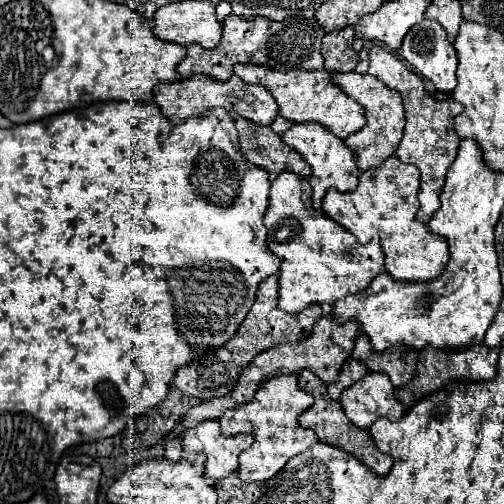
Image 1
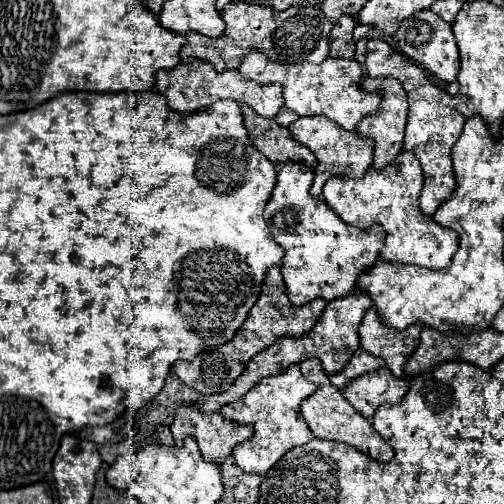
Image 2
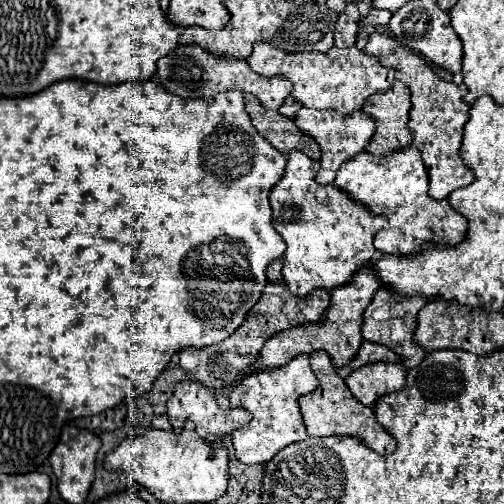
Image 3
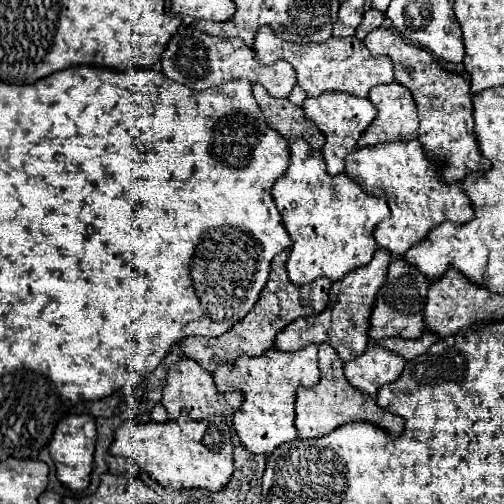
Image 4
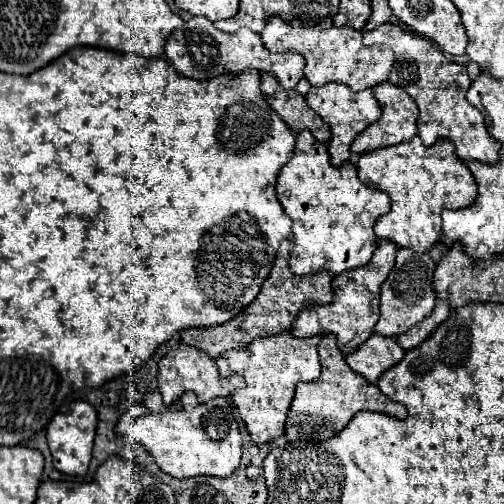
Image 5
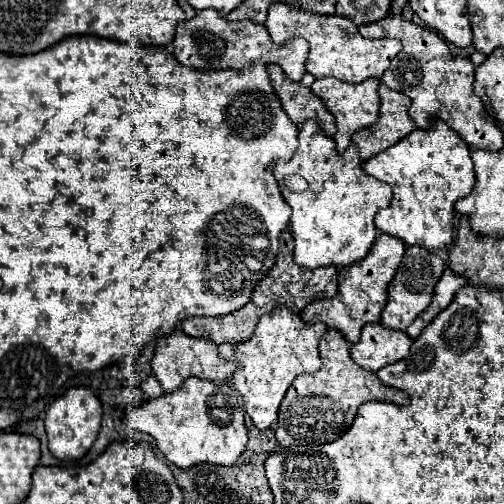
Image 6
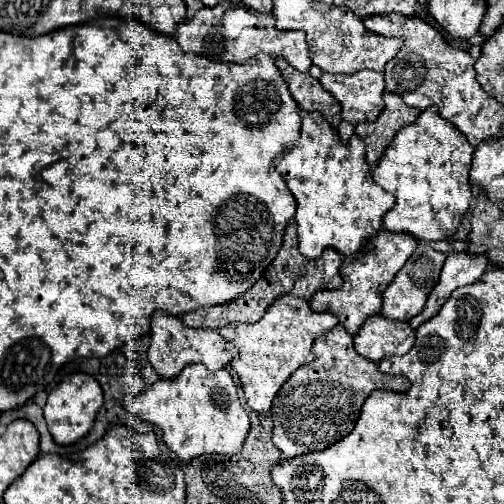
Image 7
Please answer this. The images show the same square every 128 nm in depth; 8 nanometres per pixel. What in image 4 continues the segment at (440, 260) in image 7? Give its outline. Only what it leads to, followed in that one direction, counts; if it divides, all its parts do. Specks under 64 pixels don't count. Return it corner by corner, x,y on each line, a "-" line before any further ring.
402,258
394,260
388,268
388,276
384,286
378,290
374,310
370,314
370,330
368,336
374,340
380,338
420,338
424,334
424,304
426,304
426,292
428,292
430,282
416,272
416,268
410,268
404,264

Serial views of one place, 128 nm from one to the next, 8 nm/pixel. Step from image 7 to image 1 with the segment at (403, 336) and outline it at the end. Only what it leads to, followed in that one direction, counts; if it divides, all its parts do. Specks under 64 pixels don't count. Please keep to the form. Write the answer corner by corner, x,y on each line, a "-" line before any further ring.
376,372
366,374
362,380
352,384
350,388
346,388
340,394
340,406
344,406
344,412
352,420
352,424
356,428
360,428
360,430
366,430
366,432
378,418
388,418
388,420
396,422
396,420
400,420
404,416
404,406
396,400
394,386
390,384
388,376
376,374

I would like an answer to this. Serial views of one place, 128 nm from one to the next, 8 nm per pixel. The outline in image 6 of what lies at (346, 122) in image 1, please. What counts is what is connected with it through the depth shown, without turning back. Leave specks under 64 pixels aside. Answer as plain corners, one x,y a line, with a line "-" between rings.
272,4
268,10
268,18
264,22
268,26
268,34
274,44
284,44
292,38
304,38
310,44
310,54
306,60
306,72
314,78
334,76
338,80
360,84
368,78
382,78
388,70
390,60
402,50
398,40
366,40
360,36
356,24
344,16
318,16
312,12
304,12
300,8
290,8
288,4

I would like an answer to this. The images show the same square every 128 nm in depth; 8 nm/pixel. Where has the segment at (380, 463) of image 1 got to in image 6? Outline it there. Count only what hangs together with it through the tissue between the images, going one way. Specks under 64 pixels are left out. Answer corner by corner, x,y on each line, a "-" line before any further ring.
328,330
322,336
318,348
322,358
322,368
314,374
296,376
296,380
292,382
290,390
282,400
276,424
276,440
280,446
312,444
318,440
316,436
326,436
326,434
328,438
340,438
350,428
358,412
358,406
370,400
392,402
398,406
410,404
406,392
384,386
376,374
354,364
348,352
348,342
340,332

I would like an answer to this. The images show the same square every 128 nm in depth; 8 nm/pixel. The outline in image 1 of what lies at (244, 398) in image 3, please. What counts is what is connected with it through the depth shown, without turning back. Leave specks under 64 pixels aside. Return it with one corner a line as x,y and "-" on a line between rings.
280,374
264,382
254,394
252,402
236,406
220,418
220,428
224,436
236,436
242,432
250,432
254,436
254,444
240,454
240,470
238,470
240,480
266,482
272,476
276,476
292,456
298,456
314,442
318,442
318,436
314,432
298,424
298,416
304,410
308,410
310,404
312,396
298,388
298,378
290,374

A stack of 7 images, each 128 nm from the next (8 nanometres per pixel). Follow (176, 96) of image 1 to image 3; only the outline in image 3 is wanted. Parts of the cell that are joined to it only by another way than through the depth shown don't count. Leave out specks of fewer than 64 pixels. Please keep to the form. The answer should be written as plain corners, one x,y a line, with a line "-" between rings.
178,46
168,56
160,58
156,76
168,92
182,96
186,100
188,98
214,98
218,92
236,88
236,90
242,90
242,92
256,96
260,100
260,104
270,110
278,110
282,106
284,98
292,90
292,84
282,76
274,76
274,78
256,76
248,68
246,60
224,60
224,58
218,60
214,54
204,52
200,46

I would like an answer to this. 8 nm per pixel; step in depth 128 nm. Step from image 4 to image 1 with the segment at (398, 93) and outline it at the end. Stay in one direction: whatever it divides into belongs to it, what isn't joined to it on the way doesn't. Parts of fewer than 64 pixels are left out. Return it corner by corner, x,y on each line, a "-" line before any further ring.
356,72
332,74
332,84
334,82
338,84
338,88
342,88
344,94
348,94
354,102
358,102
366,114
366,126
344,140
344,144
356,154
358,170
364,172
368,168
380,166
386,158
392,156
392,152
400,144
400,138
404,132
404,108
402,108
400,94
396,90
384,86
380,80
376,80
370,74
364,74
364,76
356,74

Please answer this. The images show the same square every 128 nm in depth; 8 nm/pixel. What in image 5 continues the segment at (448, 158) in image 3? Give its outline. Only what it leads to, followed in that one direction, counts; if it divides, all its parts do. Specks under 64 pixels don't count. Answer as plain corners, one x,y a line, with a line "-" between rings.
386,22
382,26
376,26
370,32
362,32
362,36
364,36
364,46
384,44
394,52
396,58
394,58
390,82
394,86
404,88
418,104
420,108
418,132
426,146
432,146
436,140
448,140
454,144
458,158
462,162
478,160
482,164
494,164
498,160
500,144
492,140
492,136
488,134
484,126
484,116
480,114
480,110
476,110
466,100
470,78
464,66
452,64
434,42
422,36
416,36
414,32
404,30
398,24

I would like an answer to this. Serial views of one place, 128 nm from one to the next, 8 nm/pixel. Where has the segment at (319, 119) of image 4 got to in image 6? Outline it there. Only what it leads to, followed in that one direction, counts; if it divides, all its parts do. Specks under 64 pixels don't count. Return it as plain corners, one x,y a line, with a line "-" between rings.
320,78
320,80
314,80
314,84
310,86
312,94
316,94
324,102
324,106
330,110
330,114
336,118
338,130
334,134
334,142
338,152
344,152
350,146
350,138
356,130
372,126
378,120
378,108
380,108
378,84
380,82
374,78
364,80
362,84
348,84
336,78

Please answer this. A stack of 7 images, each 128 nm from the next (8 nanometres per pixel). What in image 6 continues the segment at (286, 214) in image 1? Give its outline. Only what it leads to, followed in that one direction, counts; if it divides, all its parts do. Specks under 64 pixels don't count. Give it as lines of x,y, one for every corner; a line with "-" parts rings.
306,120
300,126
298,142
292,160
278,162
274,168
280,192
292,208
290,226
296,242
294,262
310,270
360,262
378,236
374,226
376,212
388,208
392,202
390,186
362,172
356,144
348,146
344,154
338,154
334,140
320,130
316,120

